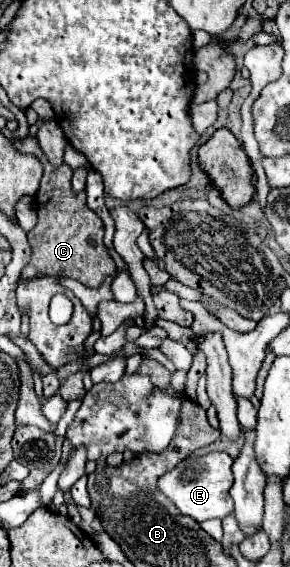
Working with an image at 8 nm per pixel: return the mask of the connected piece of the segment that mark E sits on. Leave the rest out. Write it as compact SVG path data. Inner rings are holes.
M206 453L206 455L192 455L180 461L172 471L162 475L156 483L156 489L166 495L182 515L192 517L194 521L202 523L206 519L222 519L234 511L232 497L228 493L230 485L234 483L232 477L232 457L228 453Z

